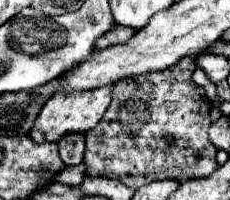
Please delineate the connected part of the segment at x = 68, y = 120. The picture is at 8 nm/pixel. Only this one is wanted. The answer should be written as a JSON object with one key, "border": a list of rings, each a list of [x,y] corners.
{"border":[[[113,85],[101,87],[97,91],[81,91],[81,93],[71,93],[71,95],[55,93],[39,111],[35,123],[29,131],[29,137],[35,143],[57,143],[61,137],[65,137],[69,133],[83,135],[83,133],[91,131],[101,121],[103,113],[107,111],[107,107],[111,103],[111,91],[113,91]]]}

